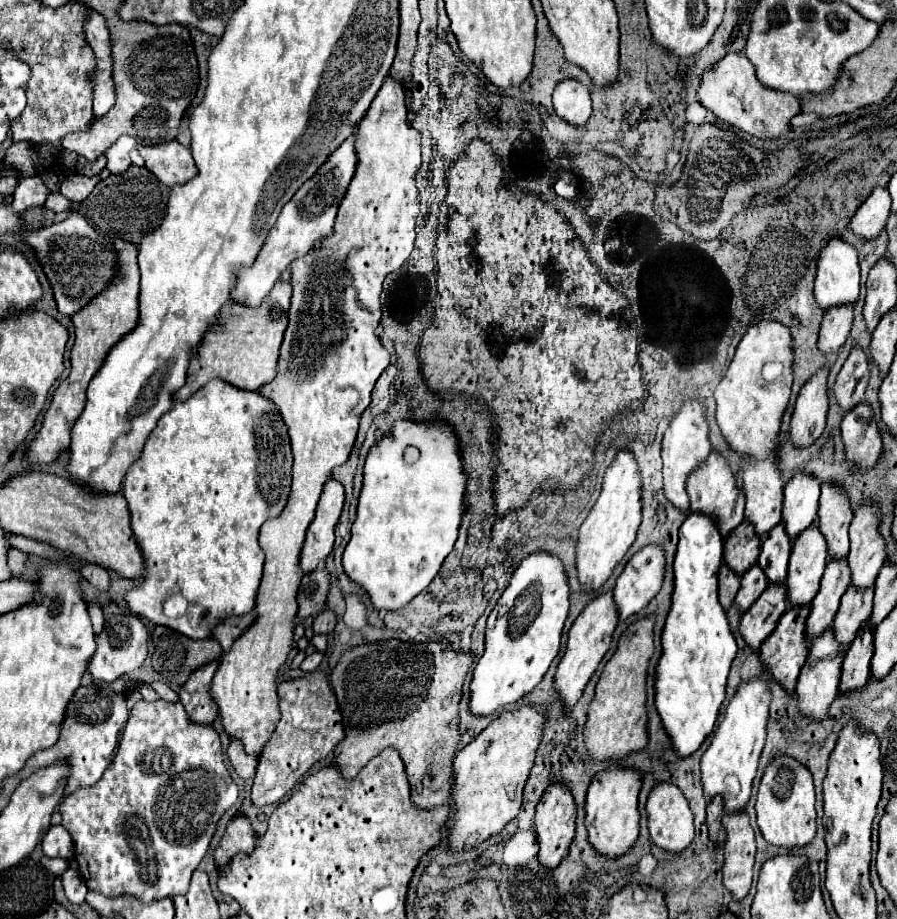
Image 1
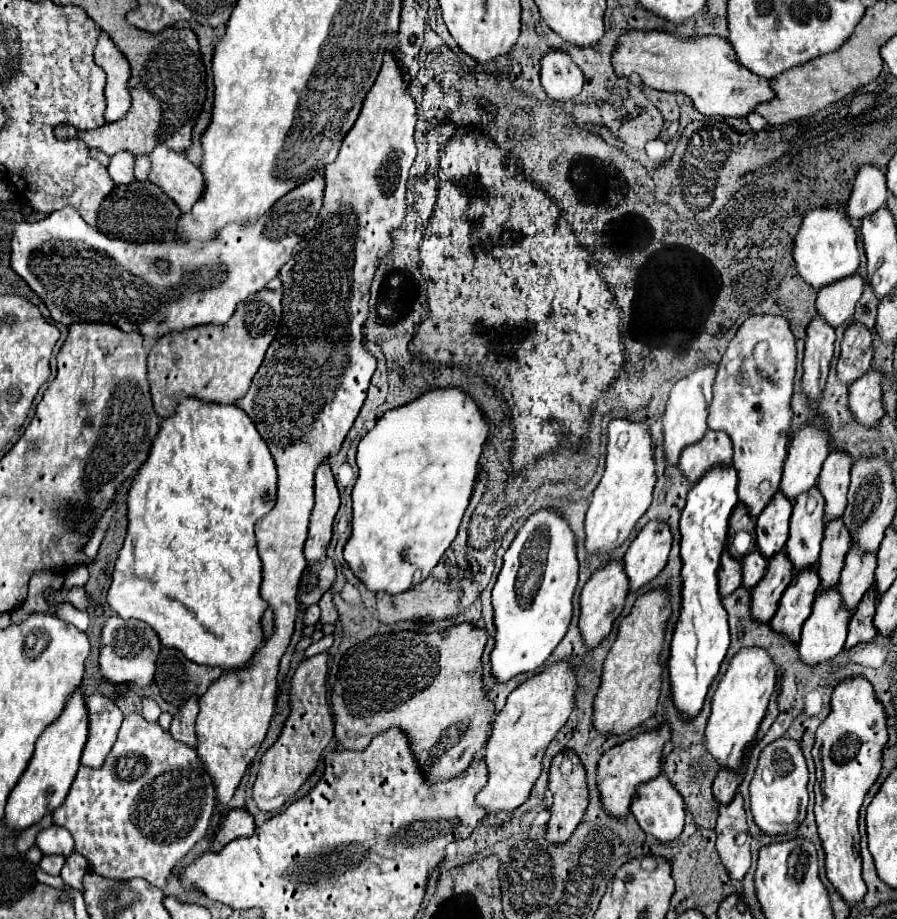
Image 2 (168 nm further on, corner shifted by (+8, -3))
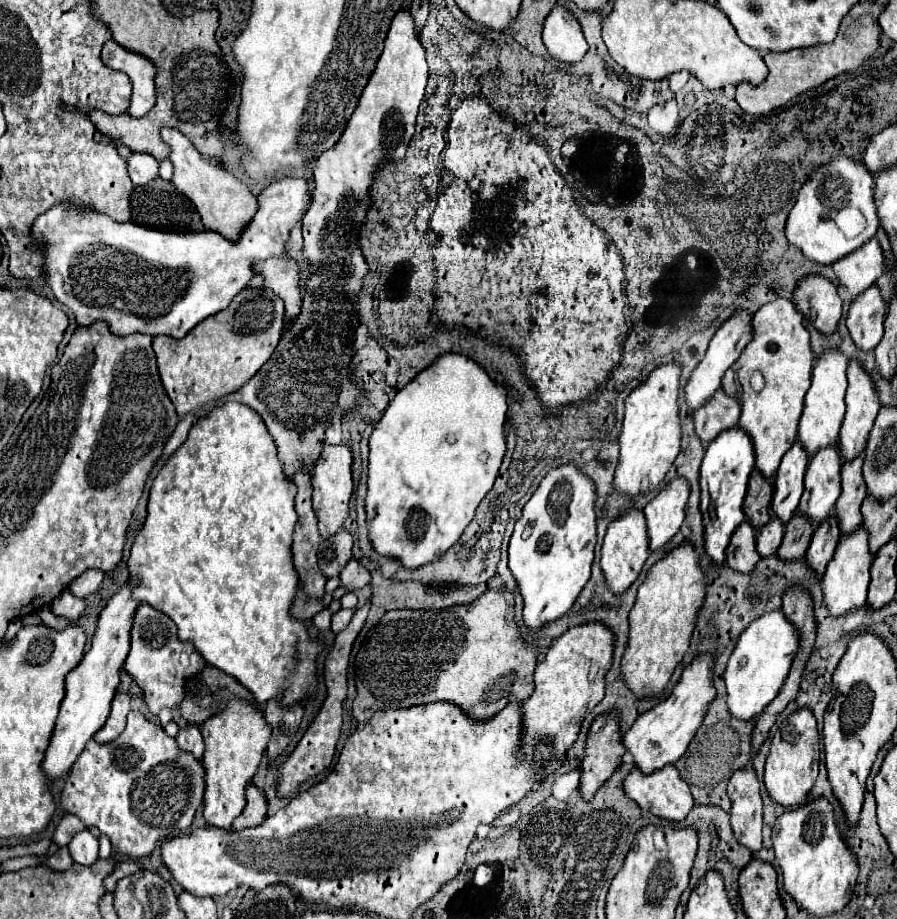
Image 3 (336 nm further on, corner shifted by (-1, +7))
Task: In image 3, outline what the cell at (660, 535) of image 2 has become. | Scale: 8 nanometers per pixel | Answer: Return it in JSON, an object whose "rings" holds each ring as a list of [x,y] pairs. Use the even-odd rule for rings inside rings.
{"rings":[[[678,476],[668,482],[644,508],[648,520],[650,548],[660,550],[684,522],[684,508],[690,496],[686,478]]]}

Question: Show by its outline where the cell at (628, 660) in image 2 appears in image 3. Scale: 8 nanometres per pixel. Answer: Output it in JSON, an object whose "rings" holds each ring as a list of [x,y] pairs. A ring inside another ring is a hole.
{"rings":[[[688,542],[666,552],[646,574],[630,612],[630,638],[622,658],[622,676],[636,698],[660,694],[690,646],[696,618],[706,598],[700,556]]]}

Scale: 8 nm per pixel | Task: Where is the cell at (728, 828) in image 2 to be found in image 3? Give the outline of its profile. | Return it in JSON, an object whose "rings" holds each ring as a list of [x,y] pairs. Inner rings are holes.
{"rings":[[[752,766],[738,770],[730,778],[728,796],[732,800],[730,816],[736,840],[758,852],[762,848],[762,800],[760,782]]]}

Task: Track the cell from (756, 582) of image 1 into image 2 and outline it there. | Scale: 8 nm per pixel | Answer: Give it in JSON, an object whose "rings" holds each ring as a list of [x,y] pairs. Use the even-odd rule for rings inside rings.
{"rings":[[[755,550],[755,552],[749,552],[749,554],[743,558],[741,566],[743,566],[743,584],[741,584],[741,586],[753,588],[753,586],[757,586],[757,582],[761,580],[761,576],[765,574],[767,560]]]}

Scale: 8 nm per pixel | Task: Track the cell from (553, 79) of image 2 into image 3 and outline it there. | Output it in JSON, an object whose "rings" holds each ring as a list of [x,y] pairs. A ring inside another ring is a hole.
{"rings":[[[556,4],[544,20],[542,40],[556,60],[564,64],[572,64],[582,60],[588,50],[582,28],[572,12],[568,12],[562,4]]]}

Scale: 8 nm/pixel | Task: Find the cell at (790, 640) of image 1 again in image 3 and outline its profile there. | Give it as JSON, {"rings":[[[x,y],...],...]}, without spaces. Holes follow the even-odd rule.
{"rings":[[[830,514],[830,518],[826,518],[826,522],[822,522],[810,542],[810,548],[806,552],[806,560],[808,564],[816,570],[818,576],[824,574],[826,564],[832,560],[832,554],[838,546],[840,540],[840,528],[838,528],[838,518],[836,514]]]}

